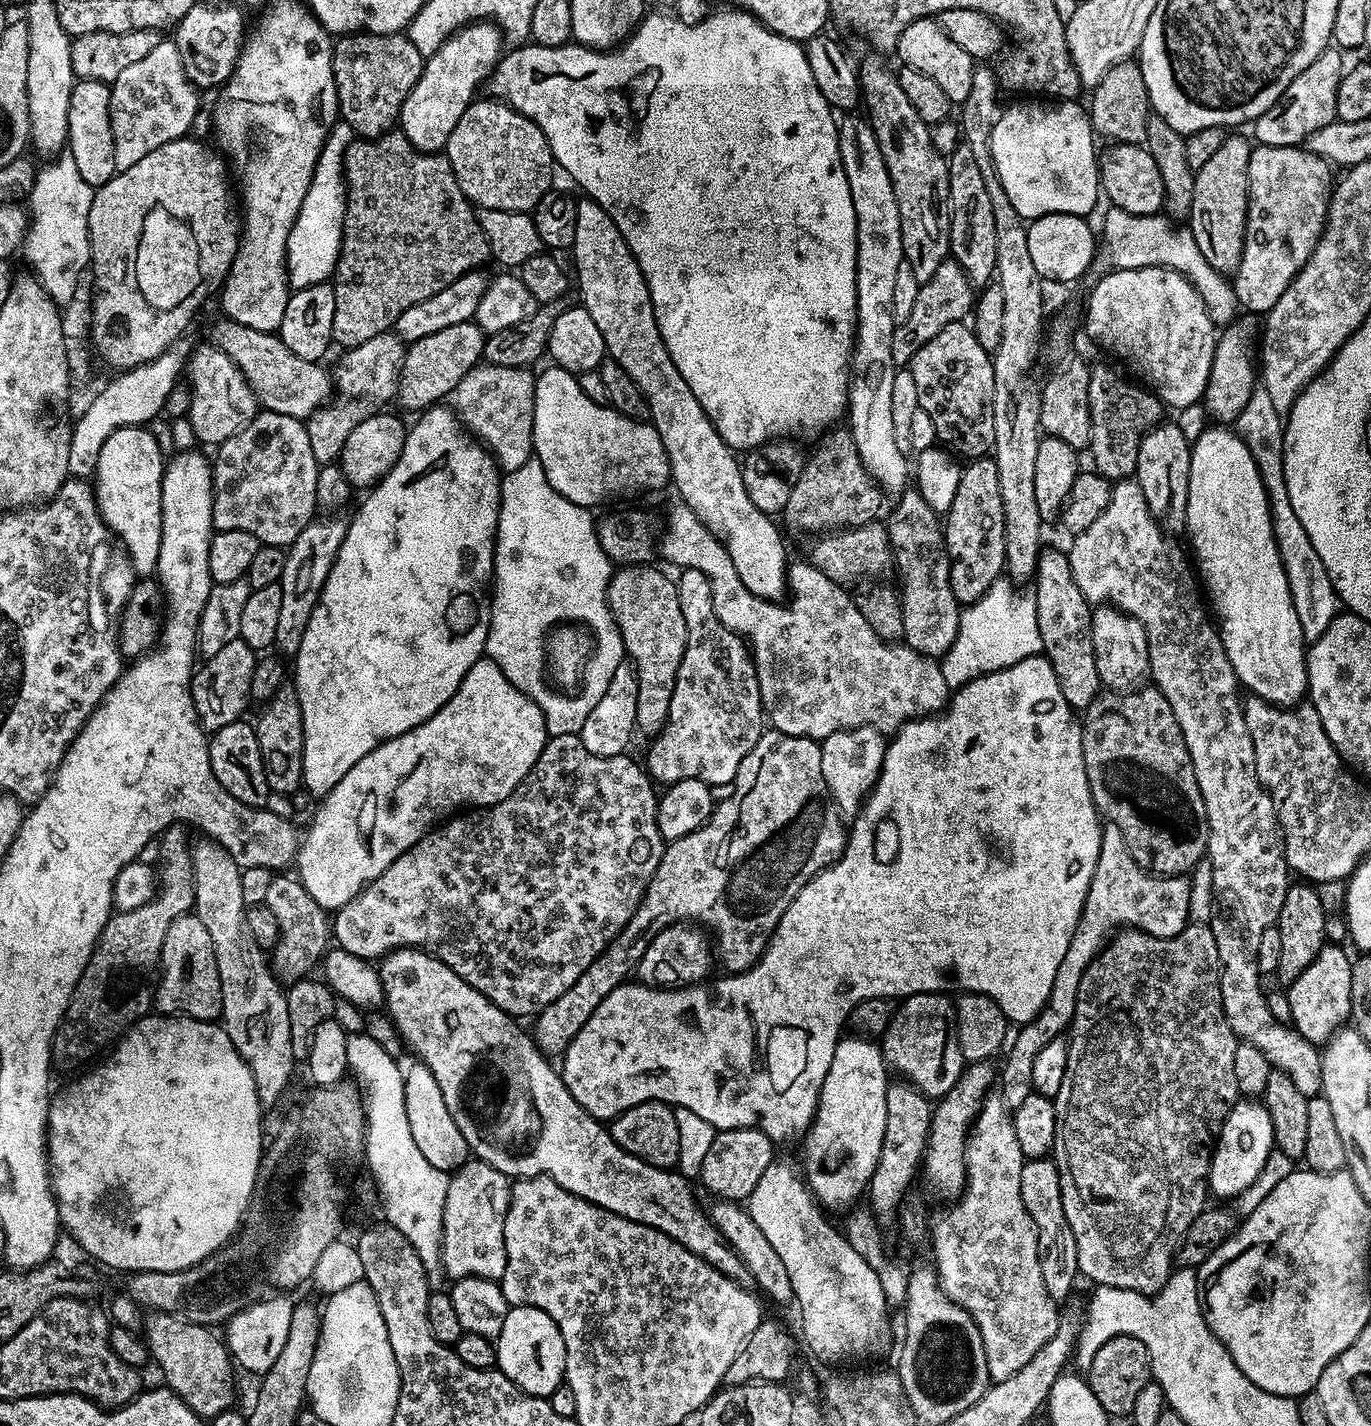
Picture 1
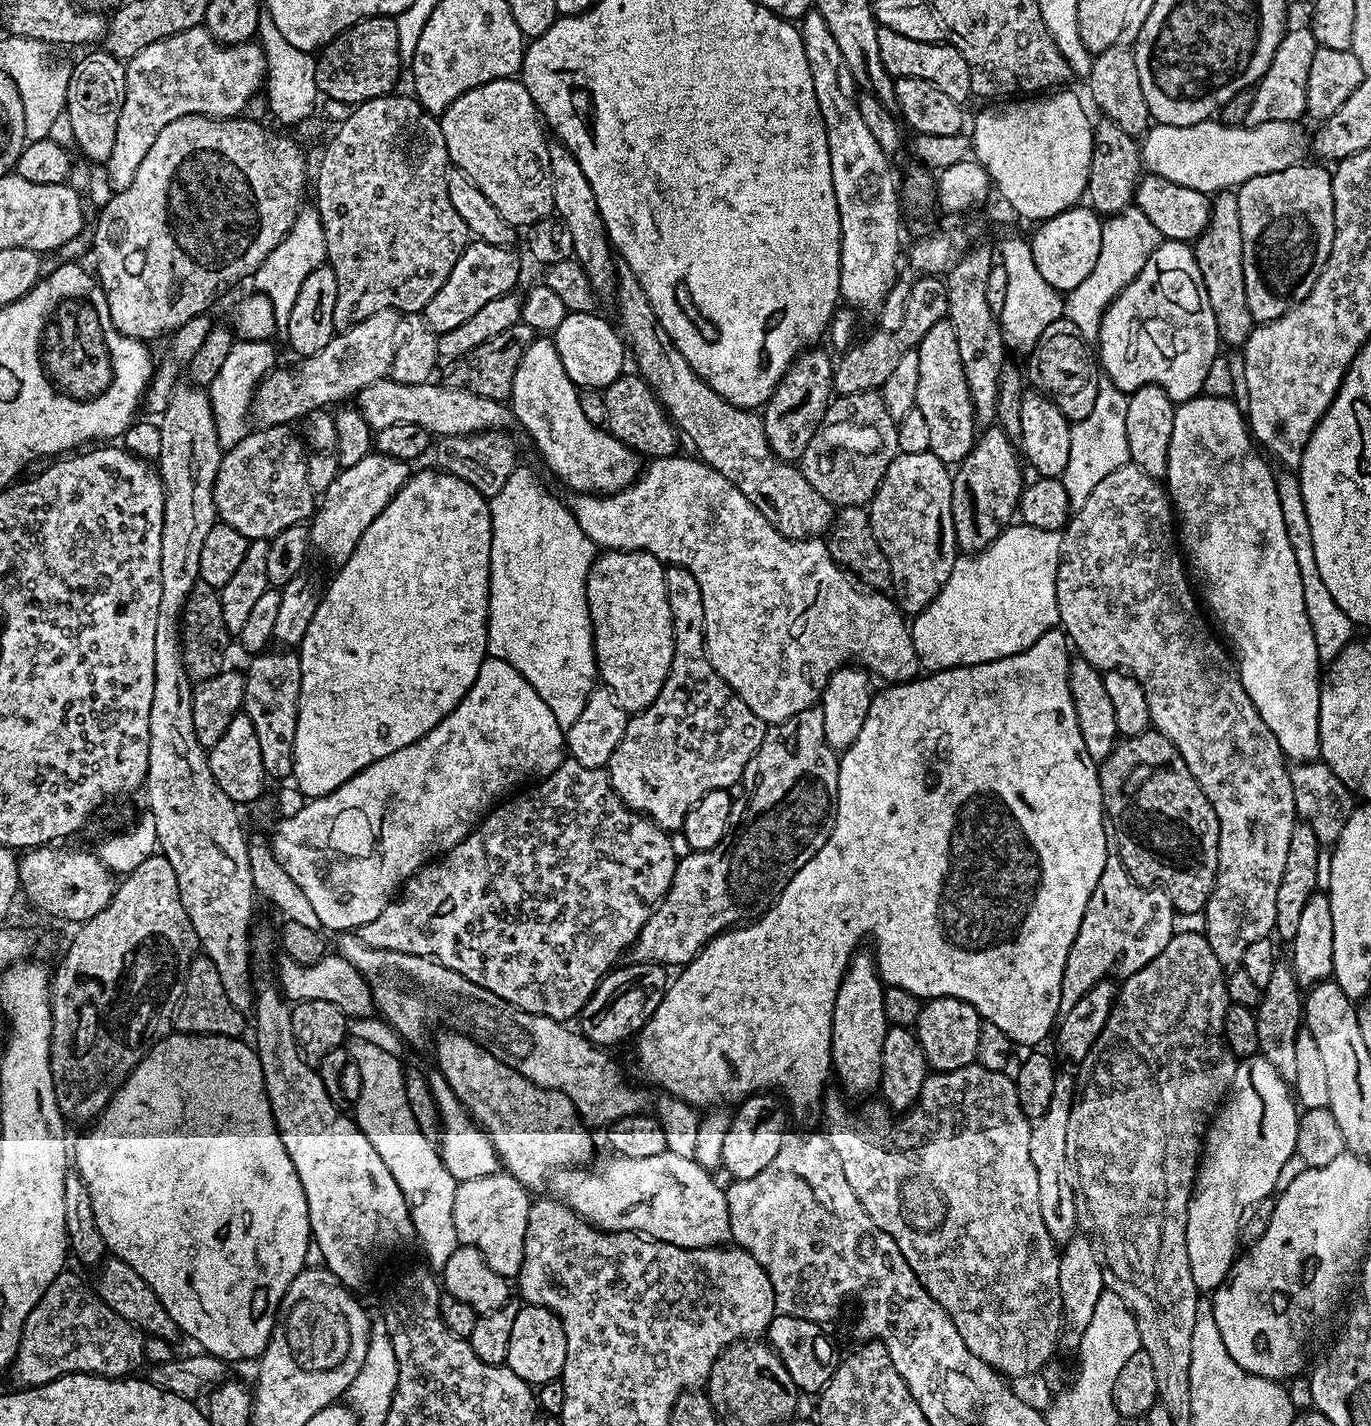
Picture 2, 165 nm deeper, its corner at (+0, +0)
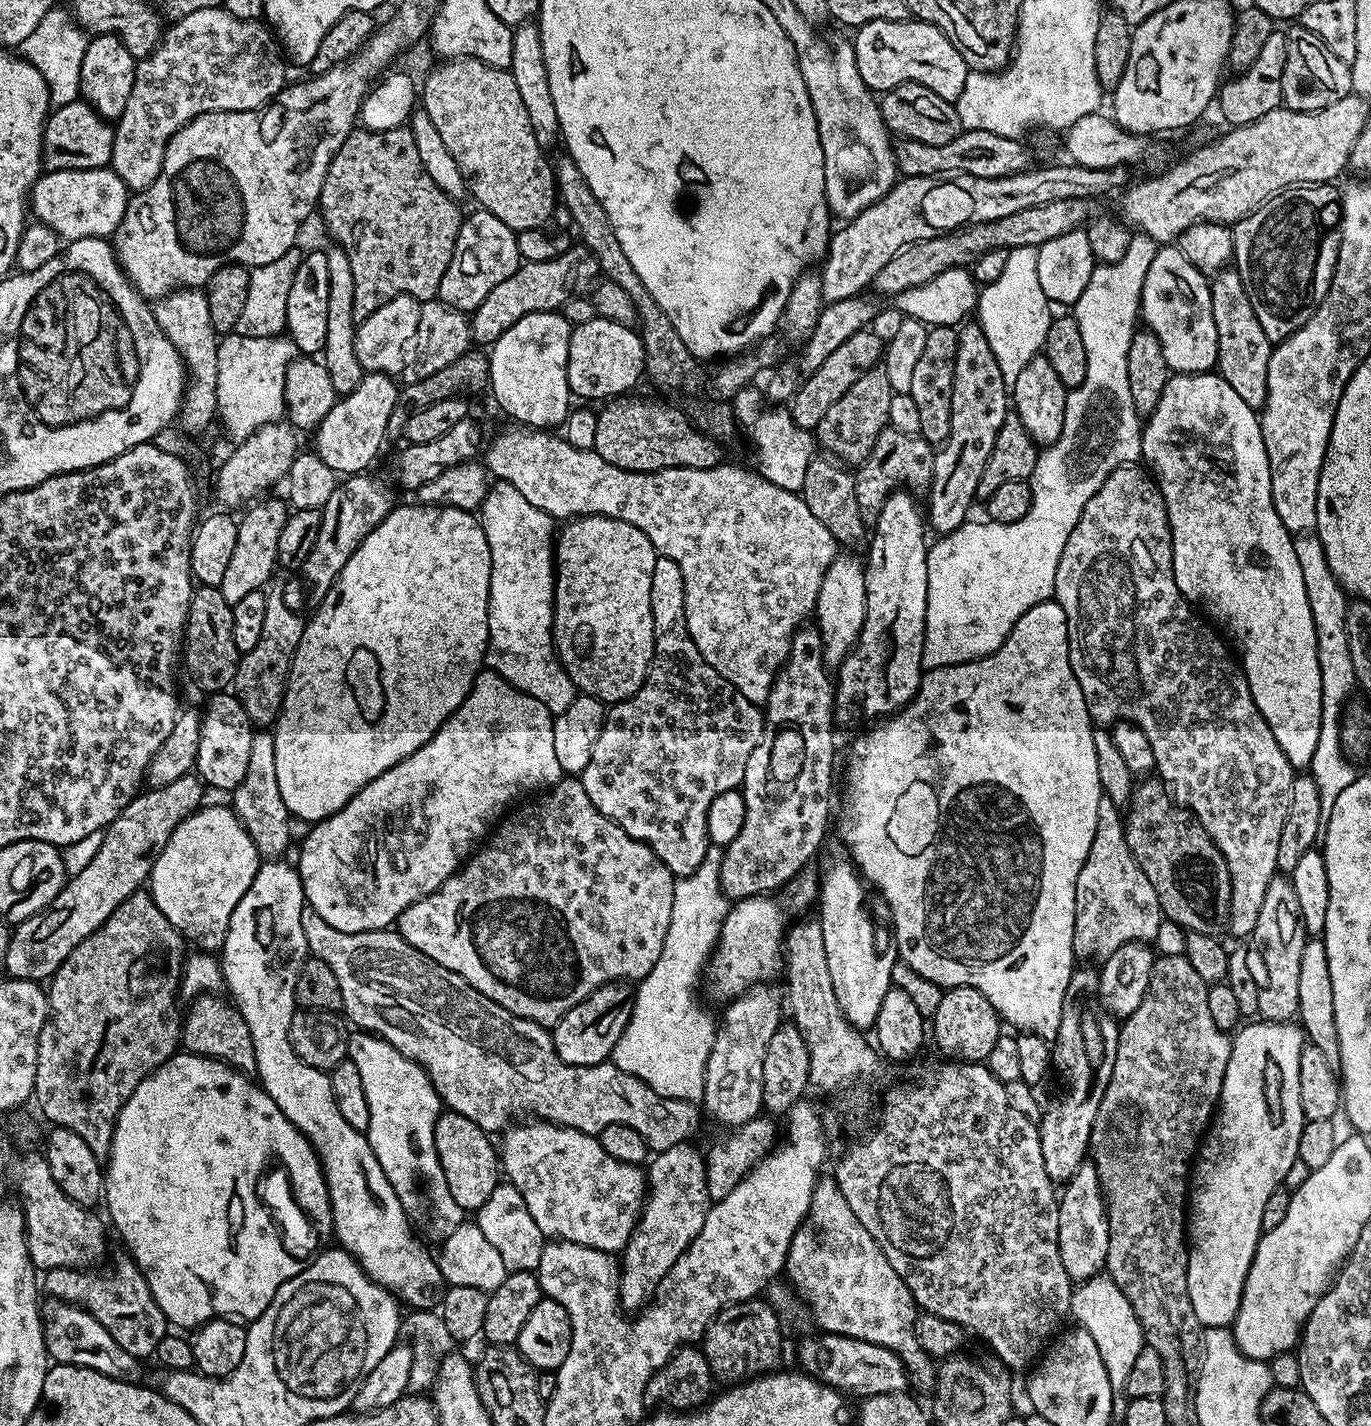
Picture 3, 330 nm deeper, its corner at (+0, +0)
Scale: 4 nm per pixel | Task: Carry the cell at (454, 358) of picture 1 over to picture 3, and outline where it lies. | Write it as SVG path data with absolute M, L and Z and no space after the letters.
M573 246L566 254L550 262L521 263L520 268L514 270L510 278L506 278L506 282L490 290L490 294L486 294L486 299L482 301L482 306L471 313L472 339L477 345L491 346L503 332L514 326L514 322L518 322L518 318L526 318L526 314L535 312L563 309L568 299L585 295L600 279L598 258L594 258L594 254L590 254L590 250L583 246Z

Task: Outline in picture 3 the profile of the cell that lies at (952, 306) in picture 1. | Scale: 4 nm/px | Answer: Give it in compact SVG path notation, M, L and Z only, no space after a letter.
M870 330L850 334L850 338L846 338L846 342L842 342L834 354L829 354L826 362L822 362L814 374L803 377L800 388L790 401L794 422L802 428L815 430L826 410L830 410L830 406L834 406L834 402L838 402L838 398L842 398L842 394L846 394L846 390L850 390L850 386L862 378L862 374L881 363L885 347L885 341L879 340Z

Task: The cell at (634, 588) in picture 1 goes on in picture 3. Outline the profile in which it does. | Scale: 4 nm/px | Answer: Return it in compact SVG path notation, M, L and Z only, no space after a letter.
M577 516L565 523L559 529L554 540L554 555L556 558L556 605L552 619L552 642L556 645L556 654L560 658L560 665L574 682L574 686L583 695L593 696L603 701L605 705L617 704L620 700L629 700L648 677L648 668L652 665L654 654L654 614L650 606L650 578L654 574L654 562L658 555L656 548L638 526L630 526L630 522L622 522L605 516Z

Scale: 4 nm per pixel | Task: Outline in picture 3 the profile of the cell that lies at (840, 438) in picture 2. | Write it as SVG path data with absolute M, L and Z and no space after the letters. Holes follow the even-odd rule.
M883 366L870 369L826 414L821 418L820 424L814 430L815 439L819 447L829 457L835 458L845 465L858 466L874 450L874 442L878 442L878 434L889 427L888 411L890 410L890 398L892 397L890 378L886 378L886 370ZM824 447L824 448L822 448Z

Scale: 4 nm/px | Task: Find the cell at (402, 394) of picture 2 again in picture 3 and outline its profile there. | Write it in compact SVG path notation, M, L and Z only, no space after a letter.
M527 426L511 427L505 432L498 433L489 444L487 441L483 449L482 460L489 473L497 481L514 486L514 490L518 490L518 494L522 494L526 502L538 506L538 510L546 510L546 514L550 514L557 521L567 522L577 516L605 516L622 522L630 522L630 526L638 526L638 530L642 530L642 534L650 538L657 553L678 562L682 570L682 578L688 584L686 622L690 630L690 638L694 646L698 646L702 658L706 658L706 662L710 662L710 666L714 666L714 670L718 670L718 674L722 674L722 678L726 678L726 682L736 687L751 704L767 705L772 684L776 681L776 676L784 667L784 663L788 661L792 636L807 621L804 619L807 616L809 619L815 613L818 592L822 590L822 578L826 578L826 570L838 554L836 539L832 537L830 530L826 530L826 526L822 526L822 522L818 522L818 518L814 518L814 514L810 514L810 506L806 506L803 495L780 489L778 485L765 480L759 471L747 472L746 469L735 468L727 462L721 462L714 468L667 468L657 472L622 470L618 466L610 466L610 462L606 462L606 458L599 456L593 449L575 449L563 435L553 434L548 430L533 430Z

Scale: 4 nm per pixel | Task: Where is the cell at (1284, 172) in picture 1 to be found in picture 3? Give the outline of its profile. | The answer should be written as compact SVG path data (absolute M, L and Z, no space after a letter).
M1335 183L1305 184L1295 188L1285 188L1276 196L1269 196L1268 201L1231 225L1234 238L1234 267L1246 286L1250 306L1266 330L1266 338L1273 342L1287 340L1318 310L1322 298L1332 281L1340 245L1340 210L1342 192Z

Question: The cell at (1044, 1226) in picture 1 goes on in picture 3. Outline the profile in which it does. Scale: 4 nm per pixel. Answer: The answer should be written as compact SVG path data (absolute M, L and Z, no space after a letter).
M1076 966L1072 969L1072 977L1066 986L1066 998L1062 998L1062 1022L1058 1024L1058 1034L1051 1045L1052 1062L1055 1071L1060 1071L1064 1079L1064 1093L1060 1100L1043 1109L1038 1121L1040 1141L1042 1142L1042 1163L1046 1165L1046 1174L1053 1185L1063 1186L1085 1164L1092 1143L1092 1127L1094 1118L1100 1109L1102 1094L1106 1094L1106 1086L1110 1082L1110 1074L1114 1070L1114 1054L1118 1054L1118 1038L1120 1024L1117 1017L1104 1009L1100 1002L1100 974L1092 966Z

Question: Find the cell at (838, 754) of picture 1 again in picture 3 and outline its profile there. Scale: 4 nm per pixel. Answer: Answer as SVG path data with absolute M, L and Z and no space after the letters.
M837 554L826 570L826 578L822 578L822 590L818 592L814 613L814 624L820 630L824 647L824 663L829 669L839 669L844 659L854 650L862 634L865 618L866 582L861 557L859 560L856 554Z

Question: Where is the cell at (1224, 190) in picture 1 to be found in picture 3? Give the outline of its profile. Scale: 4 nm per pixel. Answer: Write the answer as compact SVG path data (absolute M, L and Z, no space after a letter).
M1229 266L1211 277L1210 306L1214 310L1214 326L1218 330L1218 375L1230 382L1230 387L1242 397L1246 406L1259 410L1266 402L1266 370L1270 366L1274 344L1266 338L1266 330L1262 330L1262 322L1258 322L1254 306L1250 306L1246 286L1242 286L1242 278L1235 267Z

